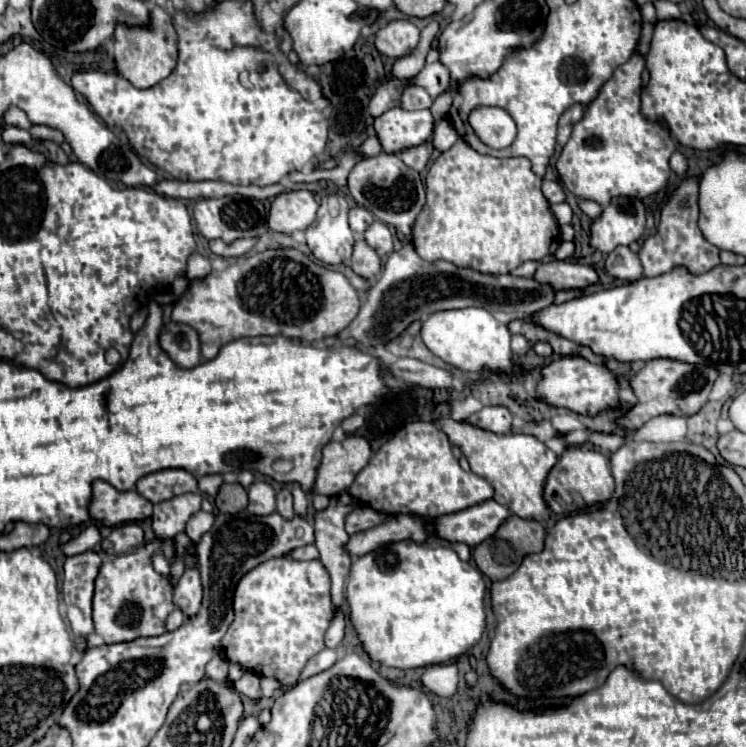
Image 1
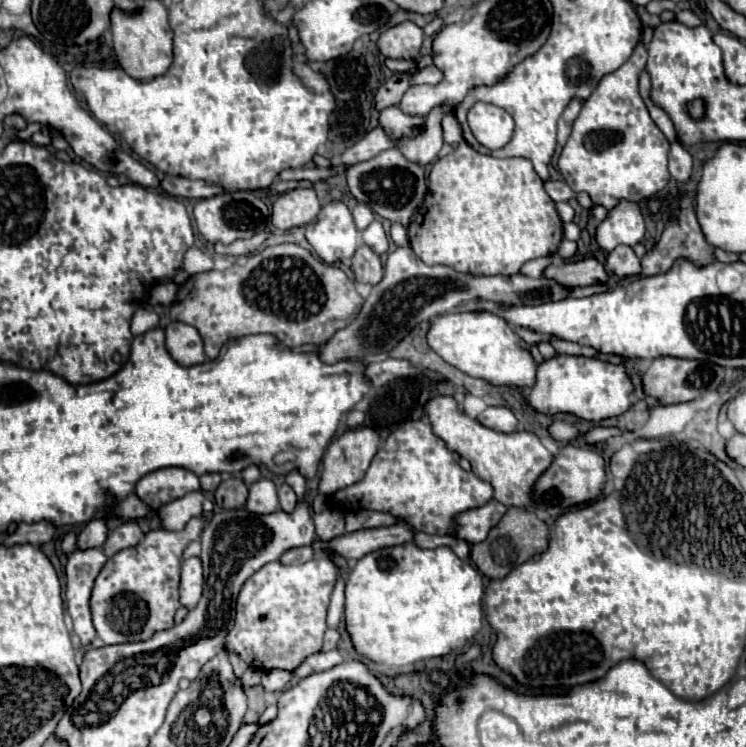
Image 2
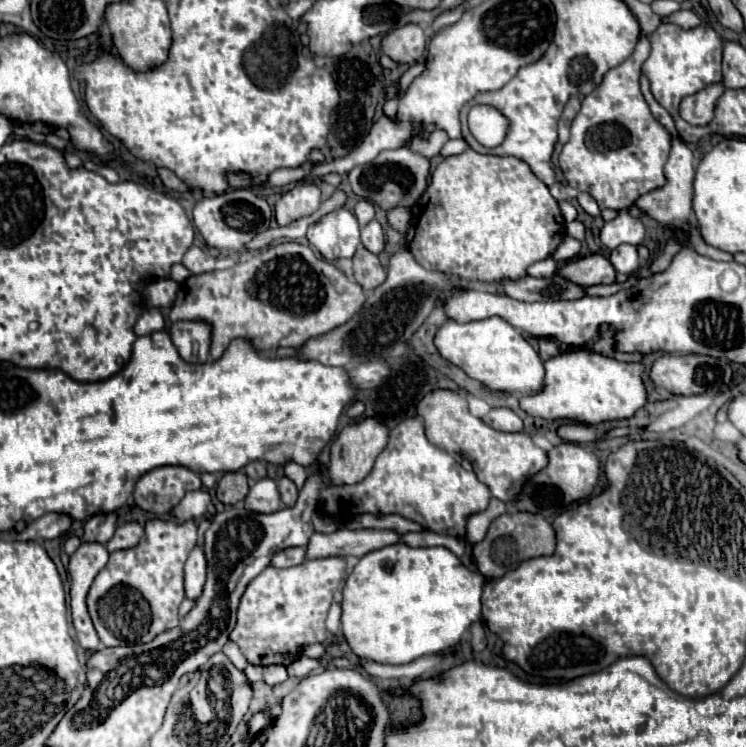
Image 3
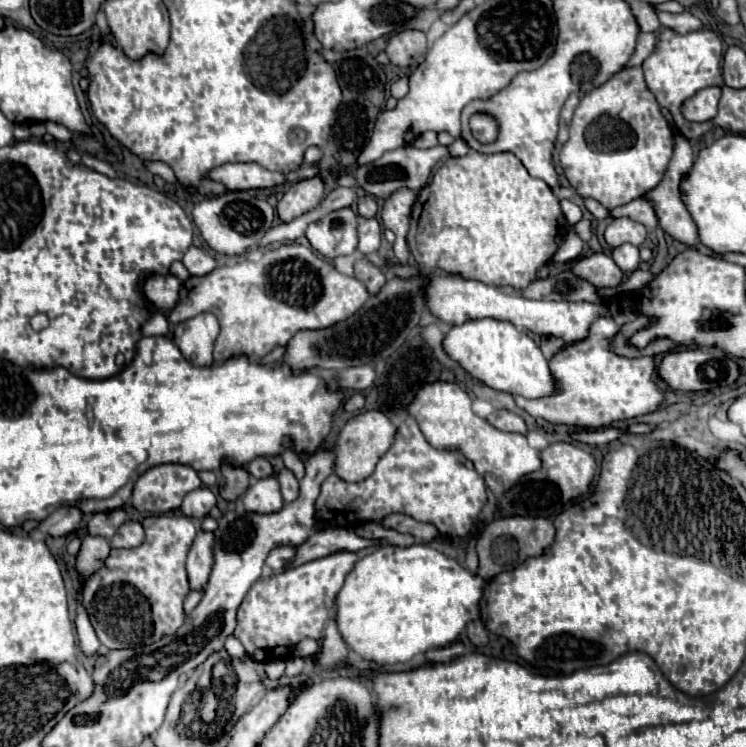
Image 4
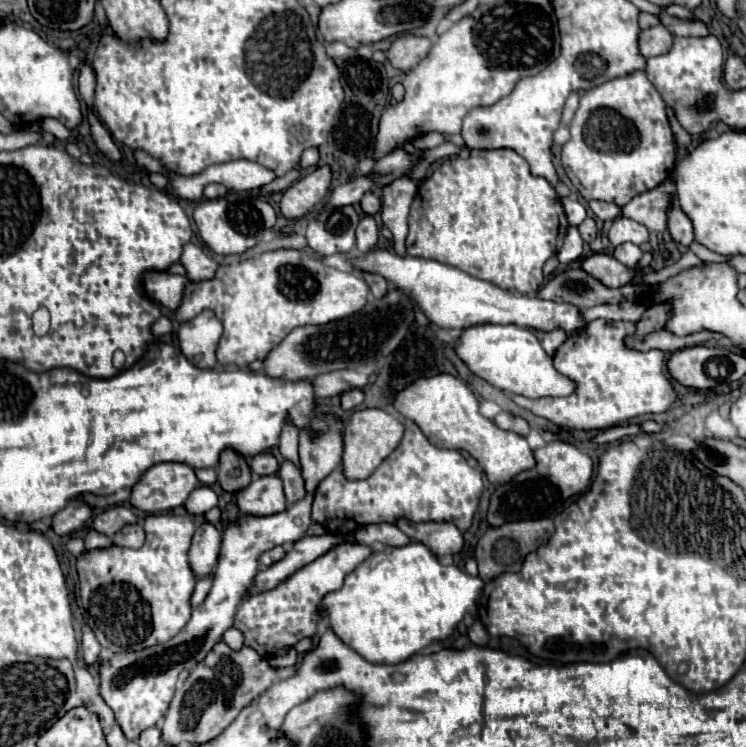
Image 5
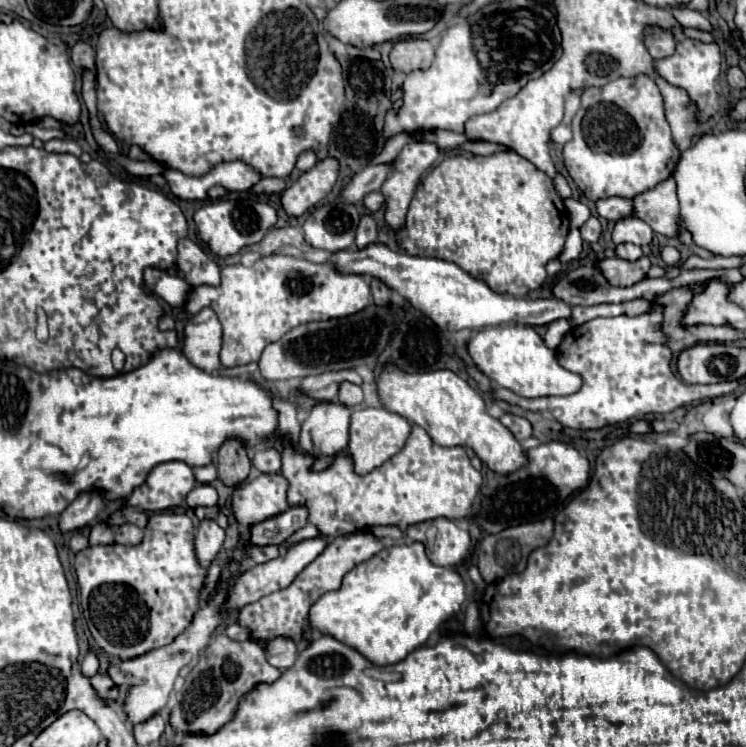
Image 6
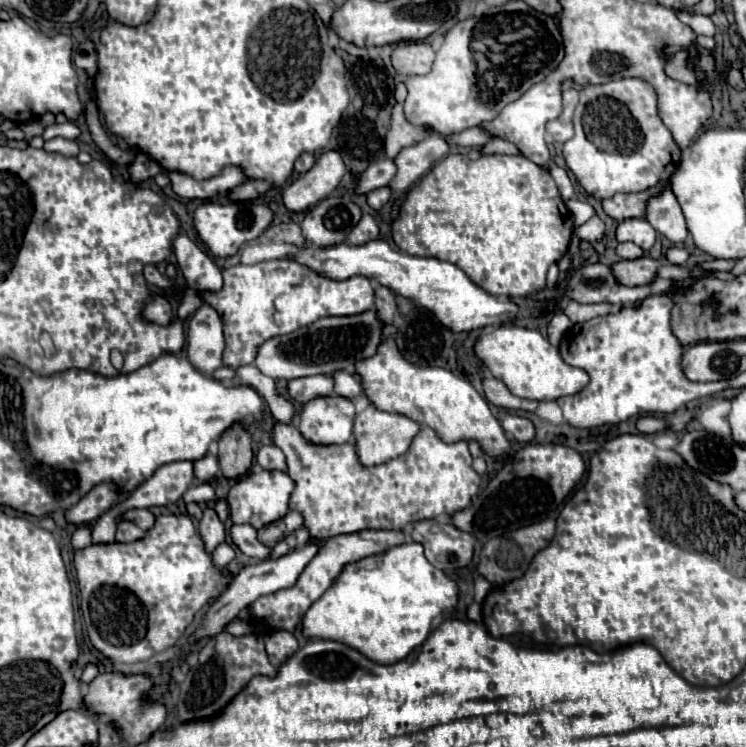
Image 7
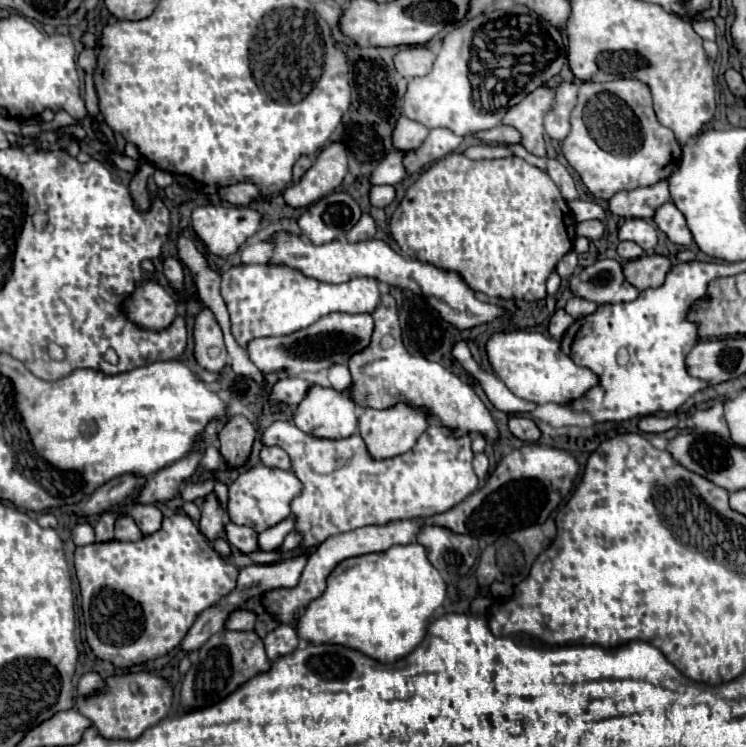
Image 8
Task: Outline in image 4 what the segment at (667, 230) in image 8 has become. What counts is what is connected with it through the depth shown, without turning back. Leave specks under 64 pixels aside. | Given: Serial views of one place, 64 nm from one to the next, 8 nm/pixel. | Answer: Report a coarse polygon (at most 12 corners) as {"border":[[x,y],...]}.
{"border":[[646,198],[612,208],[610,218],[628,218],[648,230],[658,226],[654,208]]}

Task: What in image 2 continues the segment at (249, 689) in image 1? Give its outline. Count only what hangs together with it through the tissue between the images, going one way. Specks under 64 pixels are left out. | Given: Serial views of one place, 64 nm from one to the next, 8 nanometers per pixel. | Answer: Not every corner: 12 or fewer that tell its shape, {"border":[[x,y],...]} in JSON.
{"border":[[248,668],[240,678],[244,690],[260,684],[260,670]]}

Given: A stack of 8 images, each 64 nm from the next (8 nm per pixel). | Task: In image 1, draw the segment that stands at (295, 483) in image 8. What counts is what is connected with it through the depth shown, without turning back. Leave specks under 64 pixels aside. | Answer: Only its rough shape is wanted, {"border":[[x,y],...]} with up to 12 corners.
{"border":[[268,482],[248,488],[248,512],[266,516],[276,510]]}

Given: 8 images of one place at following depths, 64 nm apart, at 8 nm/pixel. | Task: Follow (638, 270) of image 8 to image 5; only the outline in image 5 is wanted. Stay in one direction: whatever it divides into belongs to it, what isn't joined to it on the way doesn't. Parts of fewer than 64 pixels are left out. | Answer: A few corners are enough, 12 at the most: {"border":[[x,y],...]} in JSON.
{"border":[[644,252],[630,270],[614,256],[592,254],[582,270],[608,288],[632,282],[652,262]]}

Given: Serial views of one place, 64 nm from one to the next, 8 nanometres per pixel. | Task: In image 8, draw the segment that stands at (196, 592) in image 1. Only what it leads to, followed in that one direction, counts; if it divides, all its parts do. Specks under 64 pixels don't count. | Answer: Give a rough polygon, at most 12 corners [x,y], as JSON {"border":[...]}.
{"border":[[206,496],[200,532],[214,542],[224,530],[224,510]]}

